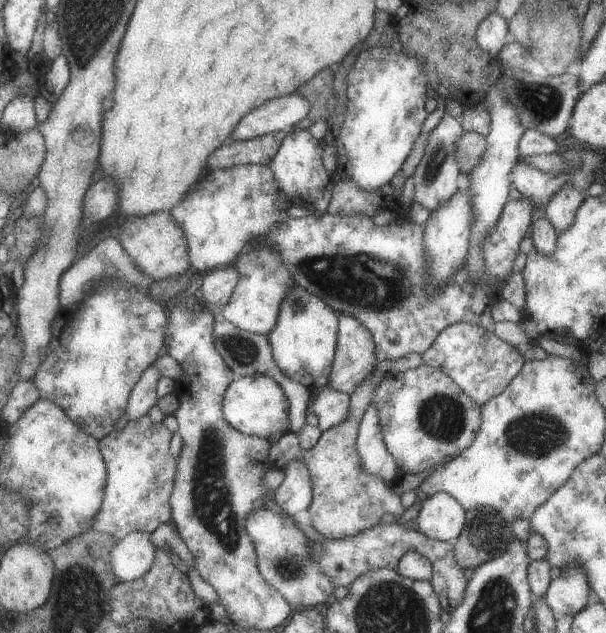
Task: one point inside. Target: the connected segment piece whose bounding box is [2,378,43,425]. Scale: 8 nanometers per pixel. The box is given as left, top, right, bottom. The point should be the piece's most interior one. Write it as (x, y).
(26, 393)

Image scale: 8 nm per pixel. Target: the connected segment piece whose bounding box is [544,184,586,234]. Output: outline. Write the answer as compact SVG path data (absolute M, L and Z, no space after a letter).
M566 184L544 206L544 217L549 220L556 234L567 230L574 223L575 211L585 196L579 189Z

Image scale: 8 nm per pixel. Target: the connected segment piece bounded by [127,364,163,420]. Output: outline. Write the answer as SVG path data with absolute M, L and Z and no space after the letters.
M155 364L143 373L130 396L130 405L127 407L129 420L139 420L158 404L158 384L161 377L163 377L161 371Z

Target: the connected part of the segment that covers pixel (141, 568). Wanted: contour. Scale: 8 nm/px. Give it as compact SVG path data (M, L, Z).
M132 532L129 536L119 540L112 550L112 565L119 578L119 582L134 581L143 578L157 560L158 546L151 542L150 532Z

